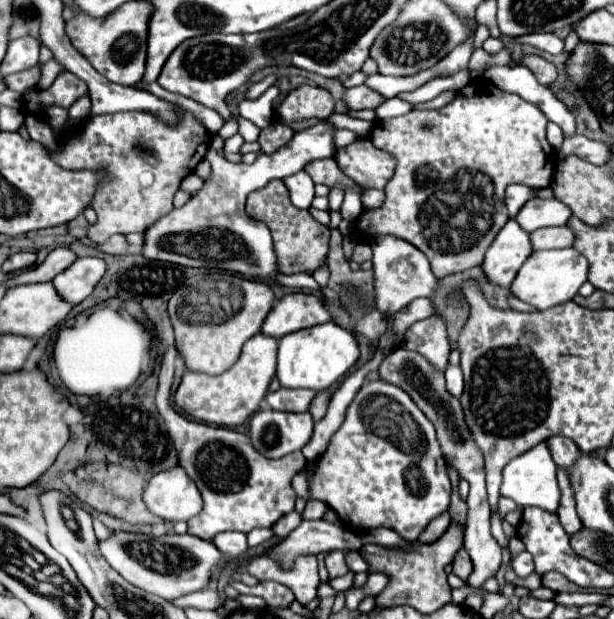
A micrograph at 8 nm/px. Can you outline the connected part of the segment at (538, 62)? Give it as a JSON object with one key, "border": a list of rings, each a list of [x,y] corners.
{"border":[[[526,54],[520,62],[520,66],[526,66],[528,70],[532,70],[532,74],[536,76],[536,80],[540,84],[554,84],[554,80],[558,78],[558,70],[552,62],[546,62],[544,58],[536,56],[536,54]]]}

